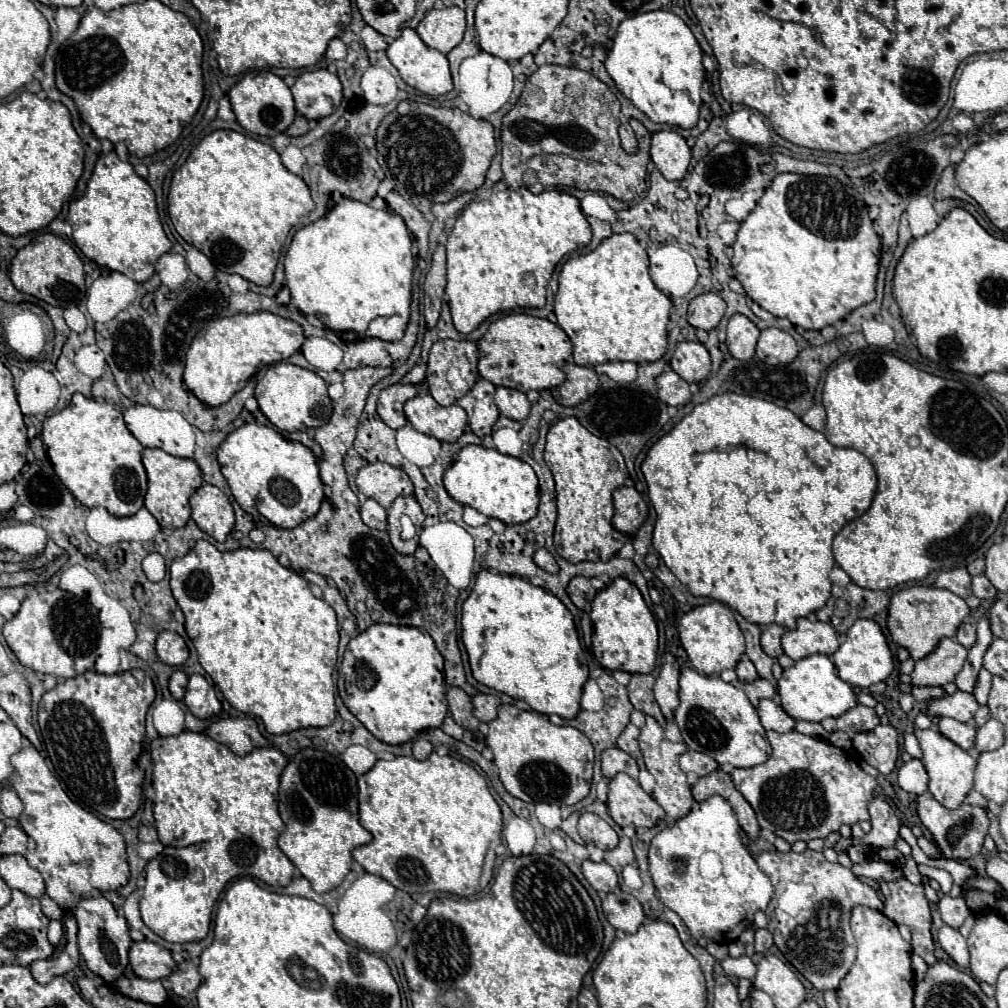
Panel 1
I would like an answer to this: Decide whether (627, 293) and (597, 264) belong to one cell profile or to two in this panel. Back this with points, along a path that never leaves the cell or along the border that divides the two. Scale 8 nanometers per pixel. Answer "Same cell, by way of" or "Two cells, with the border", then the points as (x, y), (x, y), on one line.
Same cell, by way of (610, 286)

